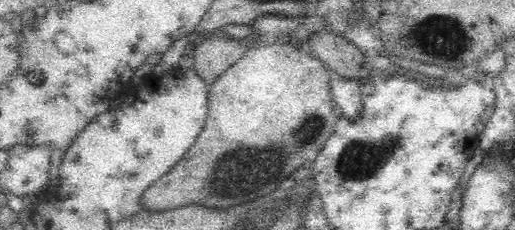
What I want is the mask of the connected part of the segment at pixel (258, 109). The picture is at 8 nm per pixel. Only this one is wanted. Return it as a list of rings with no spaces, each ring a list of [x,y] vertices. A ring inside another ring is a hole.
[[[291,39],[256,41],[210,85],[210,114],[204,130],[186,156],[144,192],[140,206],[152,212],[174,210],[186,204],[226,210],[274,192],[252,188],[276,188],[276,178],[288,178],[288,174],[312,162],[334,130],[339,112],[330,92],[331,73],[332,70]],[[252,152],[280,152],[282,158],[270,158],[272,162],[264,162],[266,170],[254,170]]]

